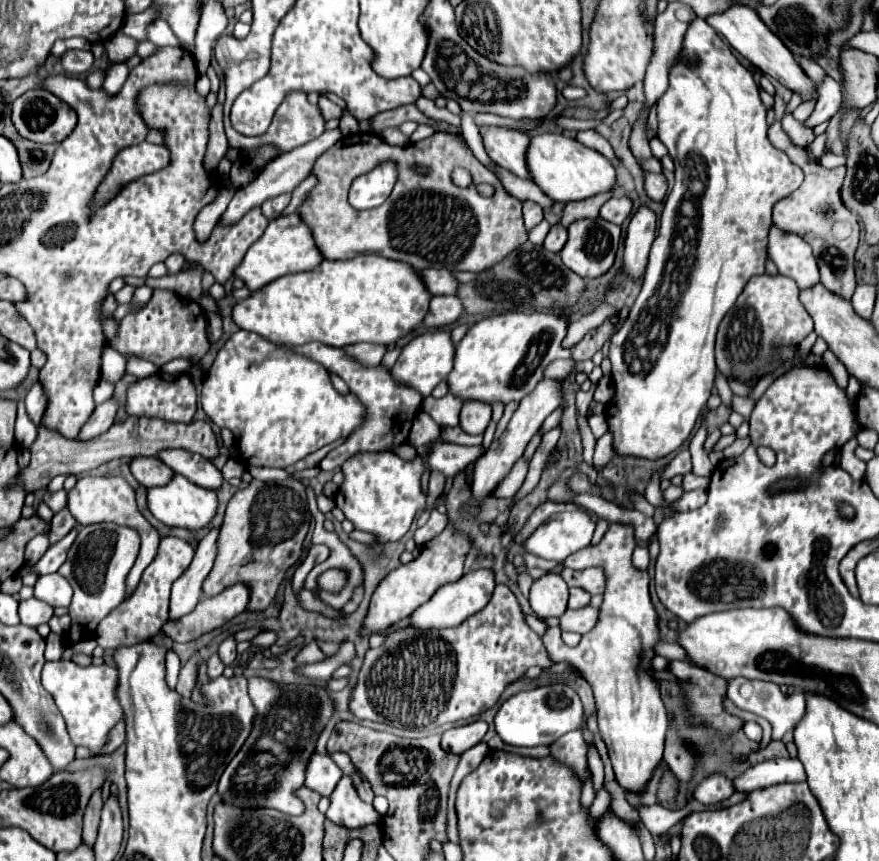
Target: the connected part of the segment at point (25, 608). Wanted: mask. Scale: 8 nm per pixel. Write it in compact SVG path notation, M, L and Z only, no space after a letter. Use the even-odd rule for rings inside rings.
M31 597L31 599L25 599L19 603L19 617L21 617L23 625L39 627L41 623L47 623L53 617L53 607Z

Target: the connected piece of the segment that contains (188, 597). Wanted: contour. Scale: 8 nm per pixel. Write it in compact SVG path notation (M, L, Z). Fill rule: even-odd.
M211 529L201 541L195 551L195 557L191 565L185 569L185 573L173 583L173 593L171 593L171 611L169 619L181 619L193 607L199 603L203 597L201 585L205 577L211 573L213 561L217 557L217 535L219 529Z

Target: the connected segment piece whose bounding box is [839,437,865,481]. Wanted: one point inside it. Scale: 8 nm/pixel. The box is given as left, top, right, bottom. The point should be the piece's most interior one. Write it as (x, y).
(850, 462)

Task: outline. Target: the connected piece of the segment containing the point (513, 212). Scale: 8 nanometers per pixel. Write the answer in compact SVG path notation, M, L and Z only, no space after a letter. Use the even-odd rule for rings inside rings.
M375 133L347 135L315 161L311 175L317 177L317 185L307 193L307 199L299 207L299 215L307 223L321 255L331 261L373 253L407 263L413 269L445 267L449 271L477 273L485 271L485 267L493 267L493 263L499 263L513 247L527 241L521 203L505 193L497 177L473 157L467 145L447 133L435 133L407 147L391 147ZM383 161L393 161L397 167L393 193L379 207L367 211L353 209L347 201L353 179L369 173ZM413 163L429 167L431 173L413 173ZM455 167L469 169L475 185L489 183L495 193L483 197L475 187L455 187L451 183L451 171Z

